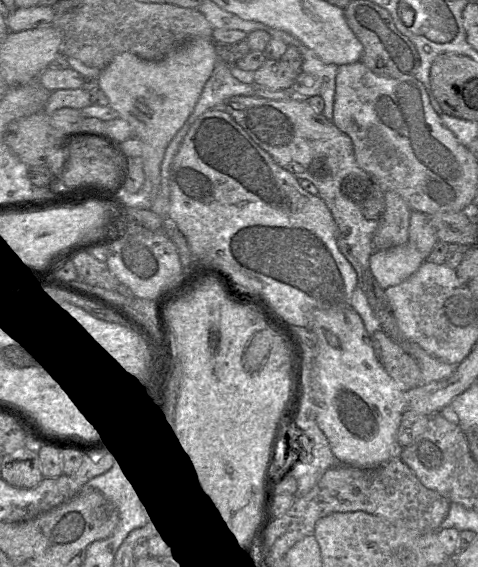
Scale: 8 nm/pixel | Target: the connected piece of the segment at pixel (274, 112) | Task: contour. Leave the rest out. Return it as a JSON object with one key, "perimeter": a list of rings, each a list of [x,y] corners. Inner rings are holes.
{"perimeter":[[[233,96],[222,105],[225,110],[239,124],[250,138],[283,169],[290,172],[298,180],[309,180],[318,189],[318,196],[325,202],[337,225],[337,244],[341,253],[354,268],[358,286],[364,291],[368,302],[374,311],[380,326],[390,338],[396,342],[403,338],[392,307],[385,294],[385,290],[378,284],[370,269],[370,257],[374,252],[373,236],[379,220],[384,213],[385,192],[376,179],[361,169],[354,156],[354,147],[351,138],[340,131],[332,121],[322,114],[317,114],[305,102],[305,98],[293,96],[286,100],[268,100],[257,96]]]}

